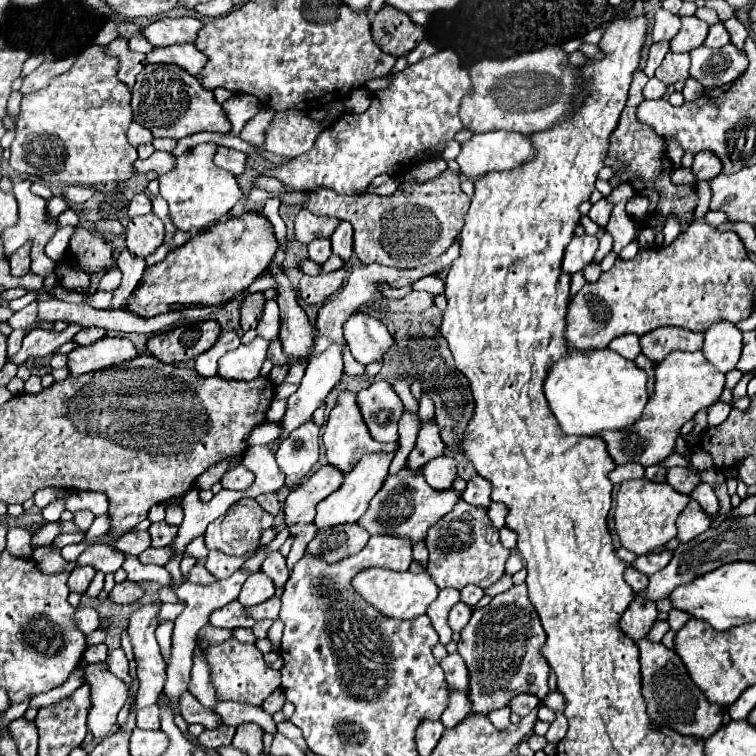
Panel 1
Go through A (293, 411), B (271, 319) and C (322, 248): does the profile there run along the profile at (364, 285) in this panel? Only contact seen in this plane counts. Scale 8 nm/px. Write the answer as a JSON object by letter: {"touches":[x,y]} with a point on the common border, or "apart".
{"A":{"touches":[327,347]},"B":"apart","C":"apart"}

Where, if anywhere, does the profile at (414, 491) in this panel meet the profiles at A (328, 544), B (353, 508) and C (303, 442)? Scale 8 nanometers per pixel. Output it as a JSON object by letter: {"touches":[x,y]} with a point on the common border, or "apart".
{"A":{"touches":[365,529]},"B":{"touches":[372,498]},"C":"apart"}

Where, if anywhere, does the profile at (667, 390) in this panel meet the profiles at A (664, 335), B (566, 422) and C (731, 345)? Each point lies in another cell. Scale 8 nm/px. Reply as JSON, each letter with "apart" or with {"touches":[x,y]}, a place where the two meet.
{"A":{"touches":[676,350]},"B":{"touches":[626,426]},"C":{"touches":[711,363]}}

